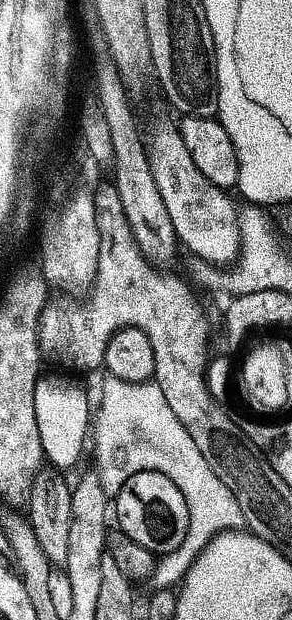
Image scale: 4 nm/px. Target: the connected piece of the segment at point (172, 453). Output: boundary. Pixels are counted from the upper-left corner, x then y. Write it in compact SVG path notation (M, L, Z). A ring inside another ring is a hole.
M104 378L100 385L99 399L97 395L96 416L102 421L96 422L93 427L93 451L103 451L107 459L111 459L111 451L119 447L119 455L127 455L131 447L135 449L134 455L127 455L127 467L137 471L159 471L185 493L185 499L193 502L197 510L197 517L201 520L215 519L215 529L211 530L208 538L215 540L218 535L227 531L237 531L244 526L245 507L238 503L234 496L221 481L215 471L216 464L205 457L199 448L199 443L189 437L185 425L177 421L173 409L169 409L169 401L165 401L165 393L154 381L149 383L126 383L120 379ZM115 423L115 427L111 427ZM111 431L119 431L119 439L111 439ZM95 438L97 440L95 440Z

